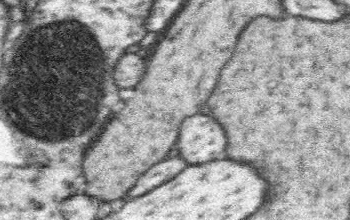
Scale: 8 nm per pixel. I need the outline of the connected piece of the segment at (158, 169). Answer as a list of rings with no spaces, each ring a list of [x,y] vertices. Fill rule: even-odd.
[[[179,155],[169,157],[169,159],[161,161],[161,163],[155,163],[147,173],[141,175],[141,179],[137,181],[137,185],[128,191],[124,200],[143,195],[145,191],[149,191],[153,189],[153,187],[165,183],[165,179],[169,179],[169,177],[172,178],[175,174],[178,174],[179,171],[185,169],[185,167],[187,167],[187,163],[185,163],[185,159],[179,157]]]

